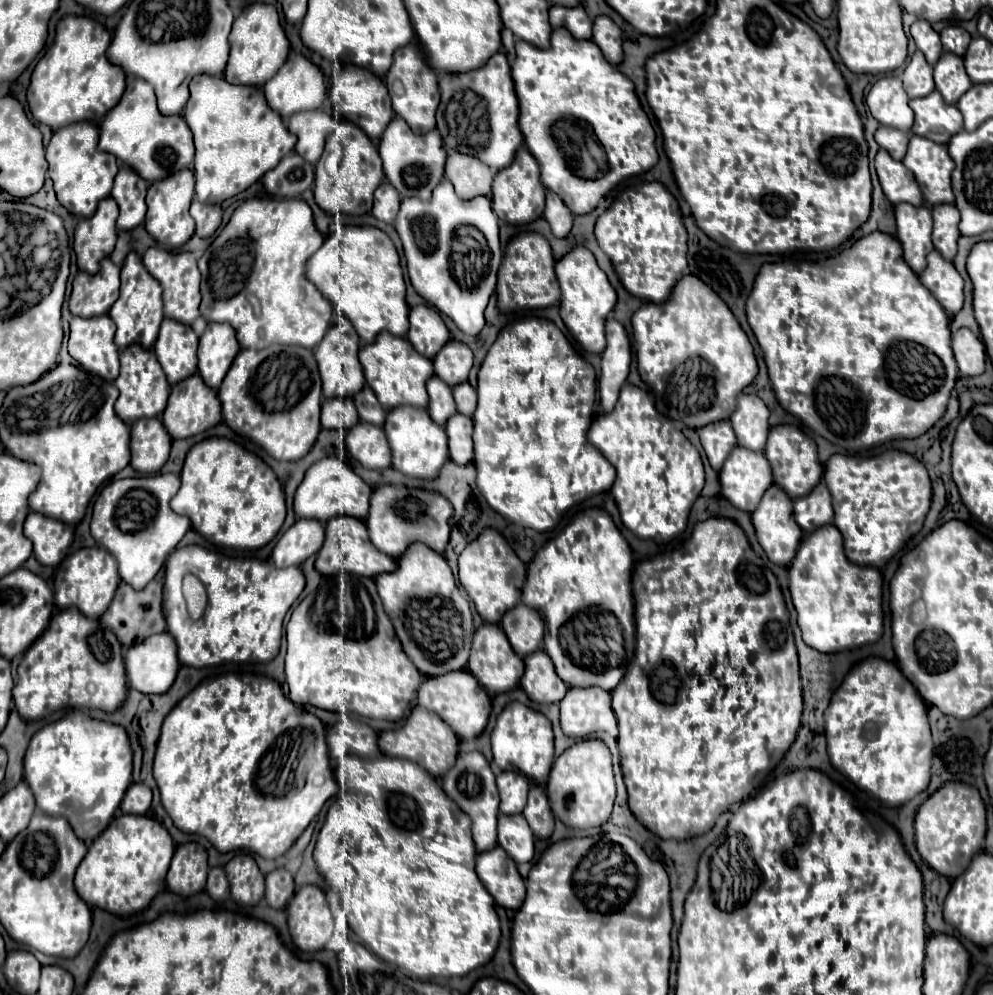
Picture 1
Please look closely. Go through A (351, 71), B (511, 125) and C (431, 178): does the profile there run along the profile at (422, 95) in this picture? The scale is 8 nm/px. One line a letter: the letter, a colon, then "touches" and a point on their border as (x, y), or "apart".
A: touches (388, 96)
B: touches (439, 100)
C: touches (410, 127)

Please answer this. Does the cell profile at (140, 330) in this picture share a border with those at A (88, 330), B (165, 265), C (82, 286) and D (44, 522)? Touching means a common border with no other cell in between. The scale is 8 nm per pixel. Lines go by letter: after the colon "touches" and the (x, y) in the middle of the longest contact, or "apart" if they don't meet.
A: touches (114, 331)
B: touches (158, 284)
C: touches (119, 291)
D: apart

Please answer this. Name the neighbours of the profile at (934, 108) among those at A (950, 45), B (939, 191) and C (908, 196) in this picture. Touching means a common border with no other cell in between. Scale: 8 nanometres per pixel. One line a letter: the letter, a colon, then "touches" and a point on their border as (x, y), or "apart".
A: apart
B: touches (929, 139)
C: apart

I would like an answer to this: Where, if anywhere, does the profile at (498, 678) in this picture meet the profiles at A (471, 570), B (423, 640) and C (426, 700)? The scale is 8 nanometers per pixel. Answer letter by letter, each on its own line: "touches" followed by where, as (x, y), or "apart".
A: touches (491, 623)
B: touches (470, 648)
C: touches (479, 682)

